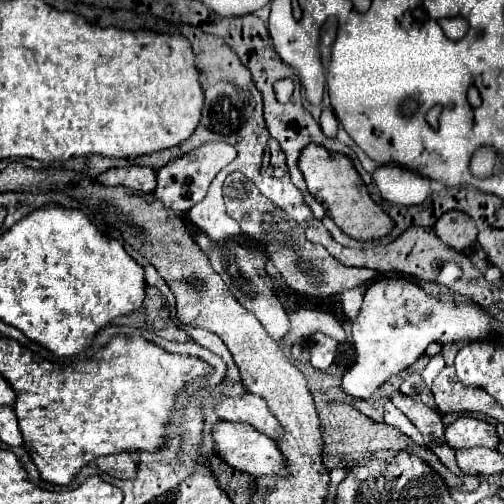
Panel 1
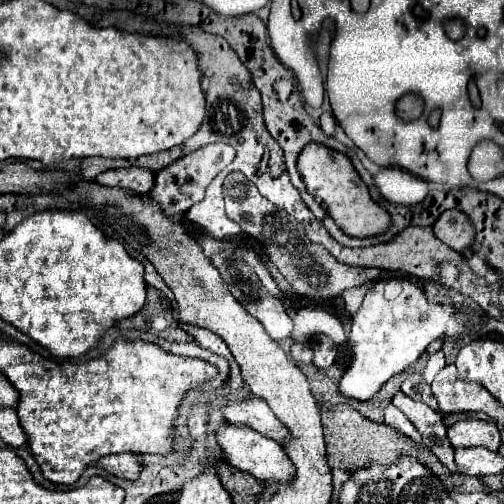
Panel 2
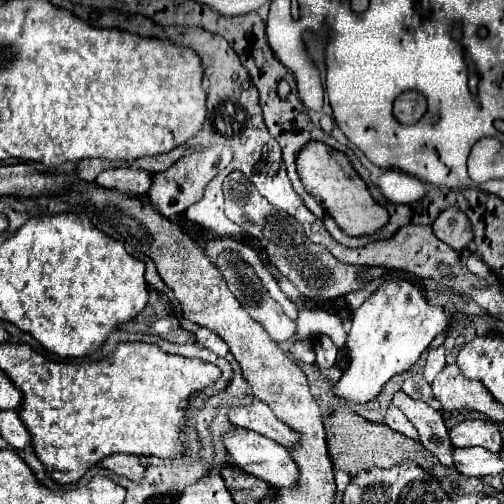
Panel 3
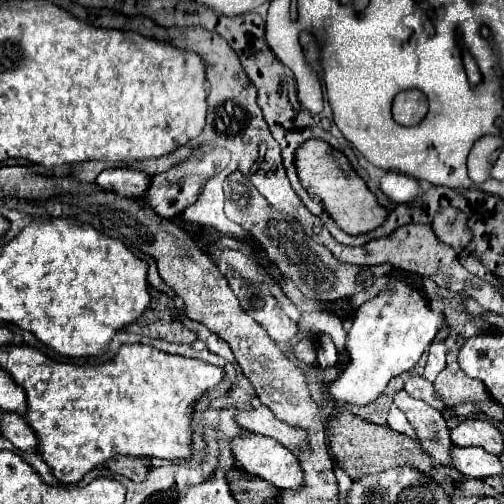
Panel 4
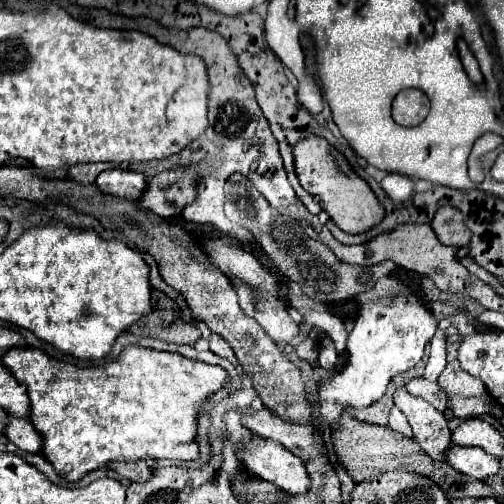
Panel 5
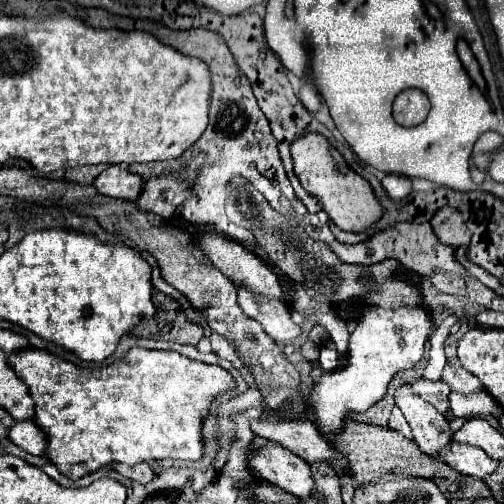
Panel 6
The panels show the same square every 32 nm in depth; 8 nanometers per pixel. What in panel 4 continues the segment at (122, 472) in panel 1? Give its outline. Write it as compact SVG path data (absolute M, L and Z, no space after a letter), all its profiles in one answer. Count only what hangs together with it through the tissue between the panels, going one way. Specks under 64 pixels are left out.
M118 456L114 460L108 460L106 462L106 468L110 468L112 472L132 480L132 482L140 482L140 480L146 480L146 474L148 474L148 468L150 464L146 464L144 458L128 458L128 456Z

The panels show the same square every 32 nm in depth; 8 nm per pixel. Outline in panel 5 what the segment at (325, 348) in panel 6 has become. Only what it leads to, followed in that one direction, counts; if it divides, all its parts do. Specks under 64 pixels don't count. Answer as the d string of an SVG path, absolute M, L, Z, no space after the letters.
M326 336L320 340L320 358L318 358L318 364L324 368L324 370L332 370L336 366L336 360L338 360L338 354L336 354L336 348L332 344L332 340Z

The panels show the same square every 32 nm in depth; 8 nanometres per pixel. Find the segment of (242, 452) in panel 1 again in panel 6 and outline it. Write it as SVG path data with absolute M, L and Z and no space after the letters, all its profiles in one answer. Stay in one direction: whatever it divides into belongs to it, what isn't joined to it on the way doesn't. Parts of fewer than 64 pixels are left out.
M258 440L258 444L260 450L248 454L248 466L252 472L258 472L260 478L298 498L314 496L314 480L306 460L292 454L290 450L284 450L284 446L276 442Z

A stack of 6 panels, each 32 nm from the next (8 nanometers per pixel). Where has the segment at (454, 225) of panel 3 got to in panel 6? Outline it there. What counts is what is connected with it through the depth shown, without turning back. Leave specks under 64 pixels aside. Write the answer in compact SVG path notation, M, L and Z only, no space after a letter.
M450 206L440 208L432 216L430 224L442 244L448 244L448 246L464 246L464 244L468 246L470 244L468 226L464 224L464 218L456 208L450 208Z

